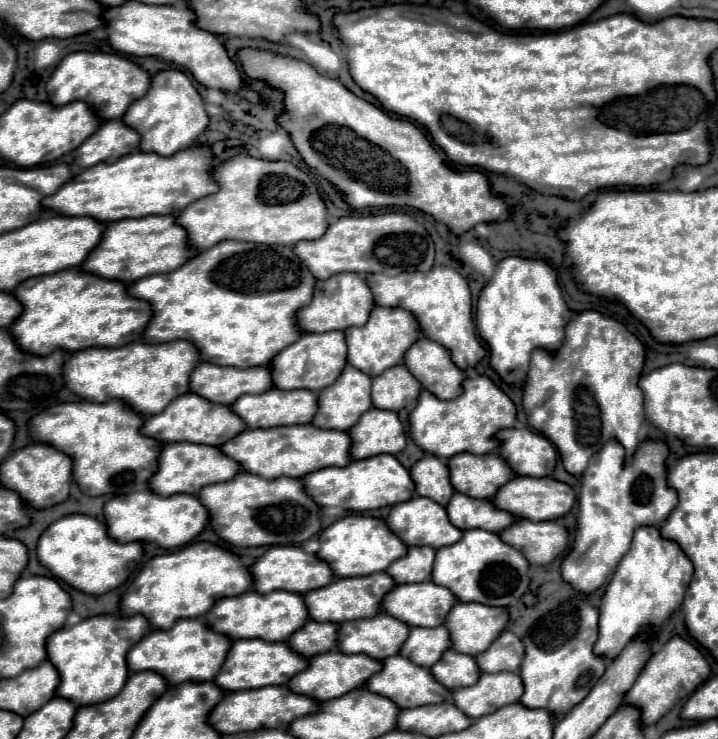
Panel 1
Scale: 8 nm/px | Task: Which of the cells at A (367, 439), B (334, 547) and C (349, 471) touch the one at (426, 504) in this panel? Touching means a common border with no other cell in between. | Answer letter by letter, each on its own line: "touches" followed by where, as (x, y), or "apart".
A: apart
B: touches (394, 533)
C: touches (404, 500)

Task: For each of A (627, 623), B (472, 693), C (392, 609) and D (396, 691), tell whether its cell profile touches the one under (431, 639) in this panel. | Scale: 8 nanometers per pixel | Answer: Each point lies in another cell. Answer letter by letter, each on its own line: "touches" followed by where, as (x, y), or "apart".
A: apart
B: apart
C: touches (426, 627)
D: touches (412, 662)

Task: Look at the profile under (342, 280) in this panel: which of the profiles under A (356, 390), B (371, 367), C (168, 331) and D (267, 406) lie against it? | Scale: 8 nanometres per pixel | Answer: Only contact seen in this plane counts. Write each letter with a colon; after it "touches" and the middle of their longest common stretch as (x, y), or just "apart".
A: apart
B: touches (363, 323)
C: touches (304, 306)
D: apart

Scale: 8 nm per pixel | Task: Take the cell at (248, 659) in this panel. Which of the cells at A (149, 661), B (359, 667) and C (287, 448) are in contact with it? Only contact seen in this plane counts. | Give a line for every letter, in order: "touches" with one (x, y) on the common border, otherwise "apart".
A: touches (223, 661)
B: touches (297, 672)
C: apart

